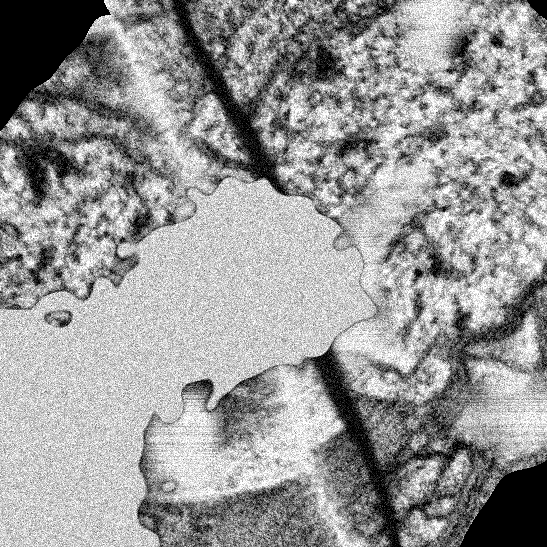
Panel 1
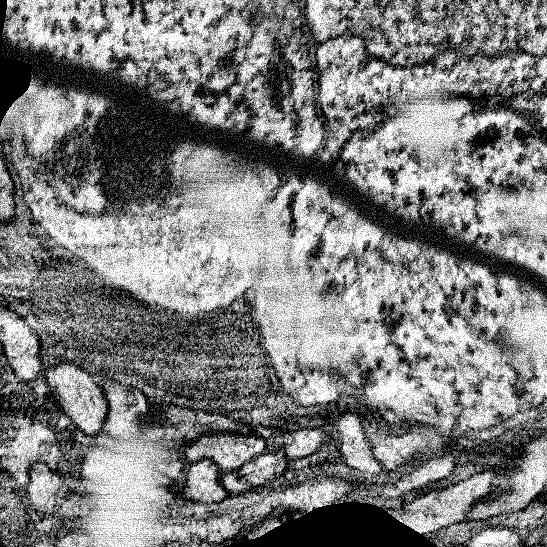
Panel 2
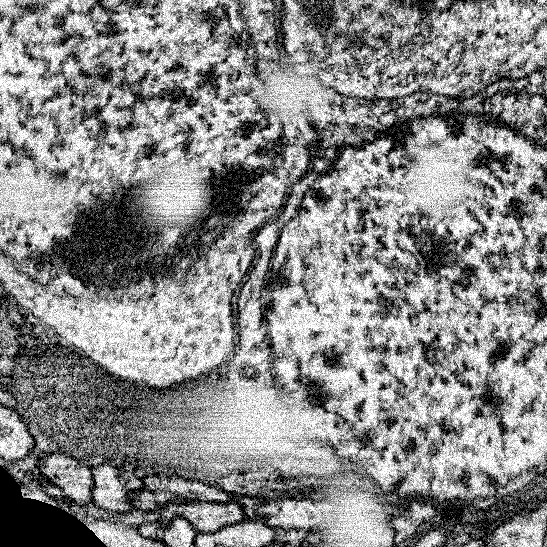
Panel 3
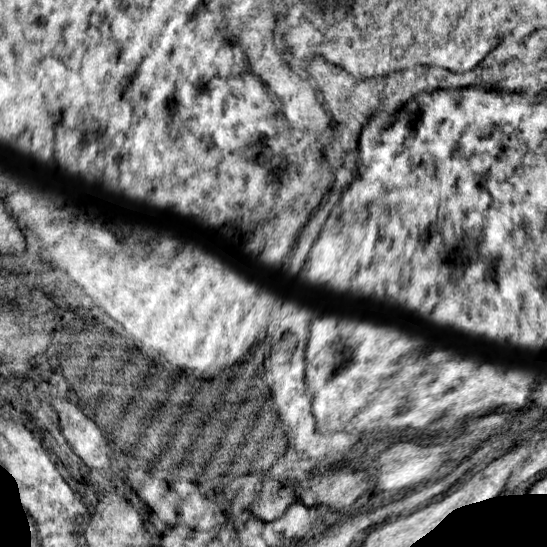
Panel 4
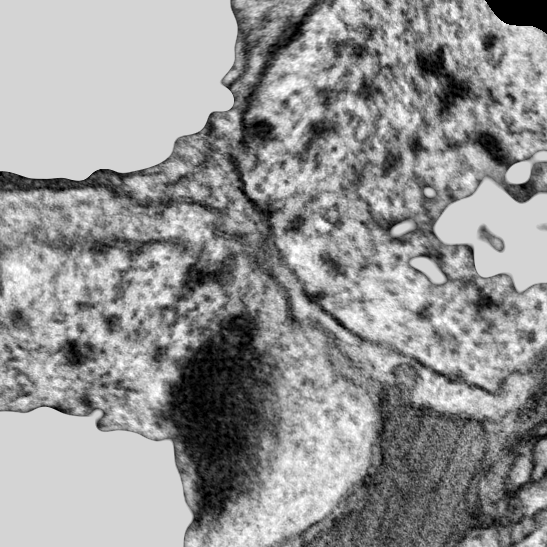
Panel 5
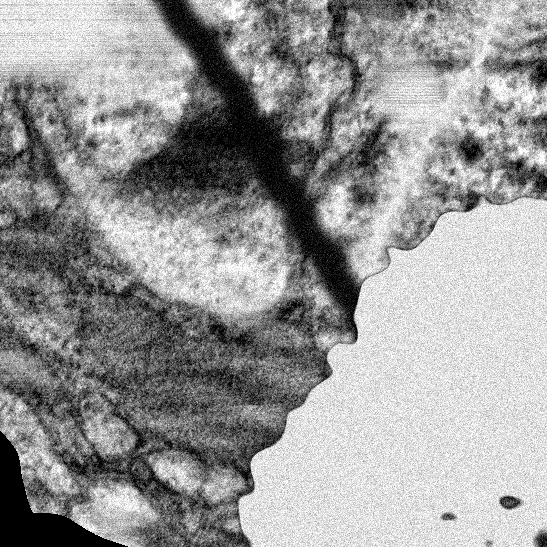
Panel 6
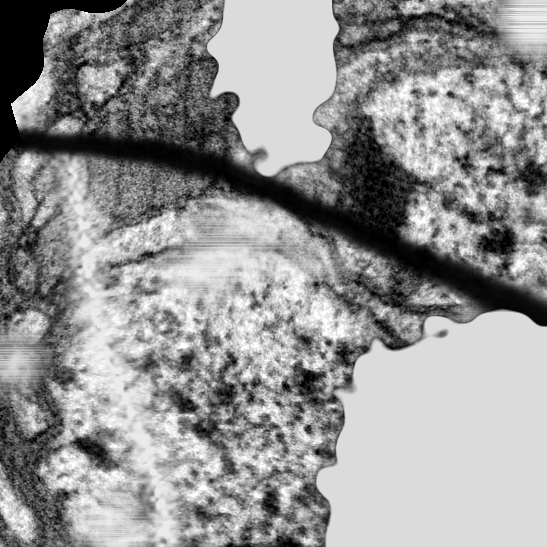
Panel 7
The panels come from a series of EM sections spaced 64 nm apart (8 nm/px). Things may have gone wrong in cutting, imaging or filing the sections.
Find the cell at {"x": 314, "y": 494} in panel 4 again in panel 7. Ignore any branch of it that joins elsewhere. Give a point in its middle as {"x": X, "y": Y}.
{"x": 25, "y": 327}

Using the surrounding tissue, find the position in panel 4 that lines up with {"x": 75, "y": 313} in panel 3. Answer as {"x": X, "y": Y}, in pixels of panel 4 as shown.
{"x": 111, "y": 280}

